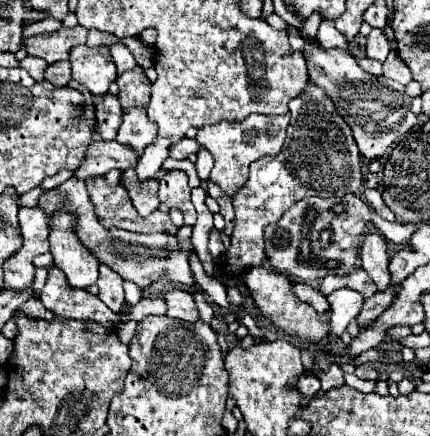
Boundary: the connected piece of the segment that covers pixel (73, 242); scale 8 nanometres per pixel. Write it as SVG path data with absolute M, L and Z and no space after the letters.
M55 212L55 218L51 220L49 252L55 258L55 266L65 272L71 288L87 288L99 278L99 262L87 248L83 248L73 232L73 224L75 218L69 212Z

